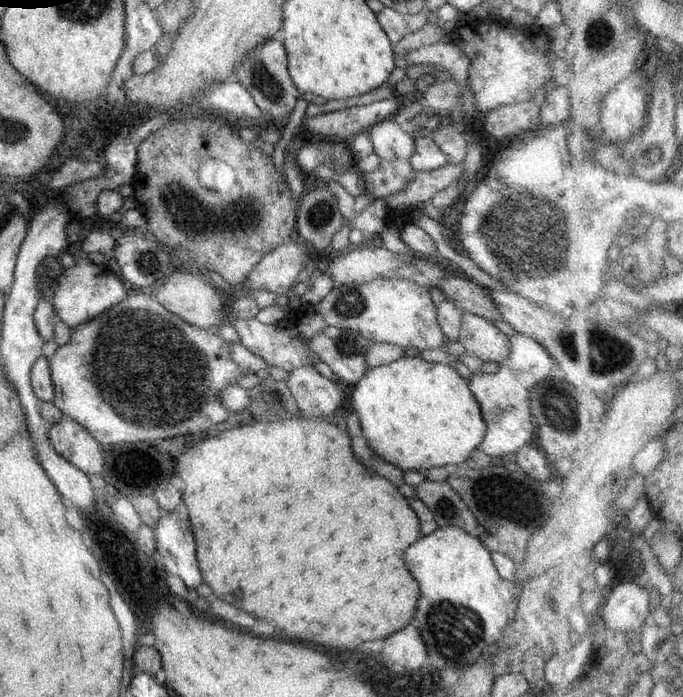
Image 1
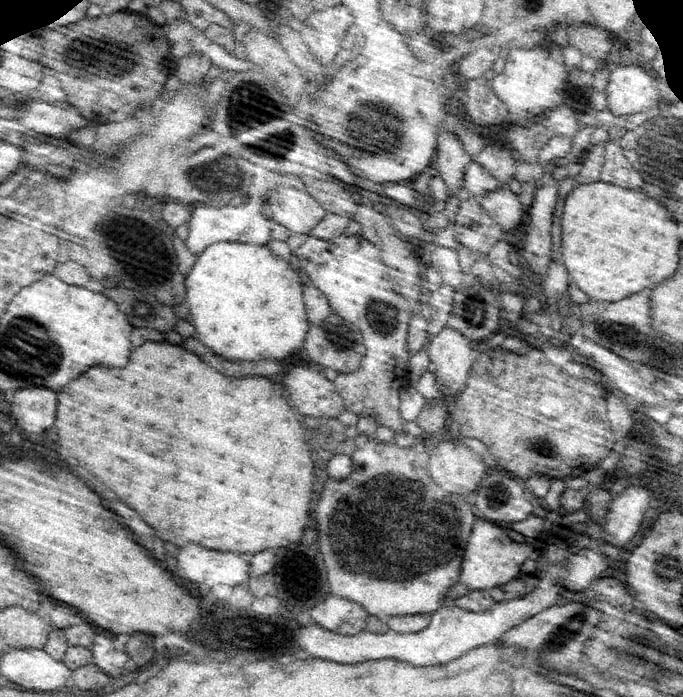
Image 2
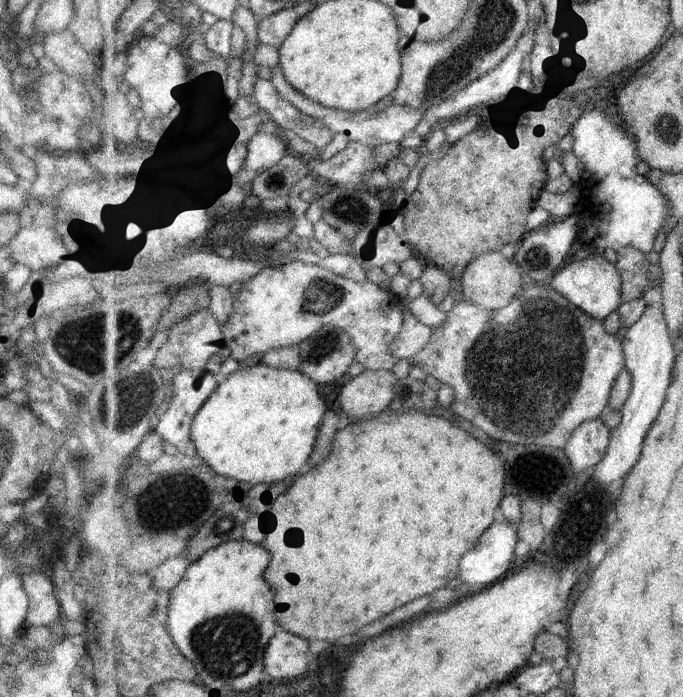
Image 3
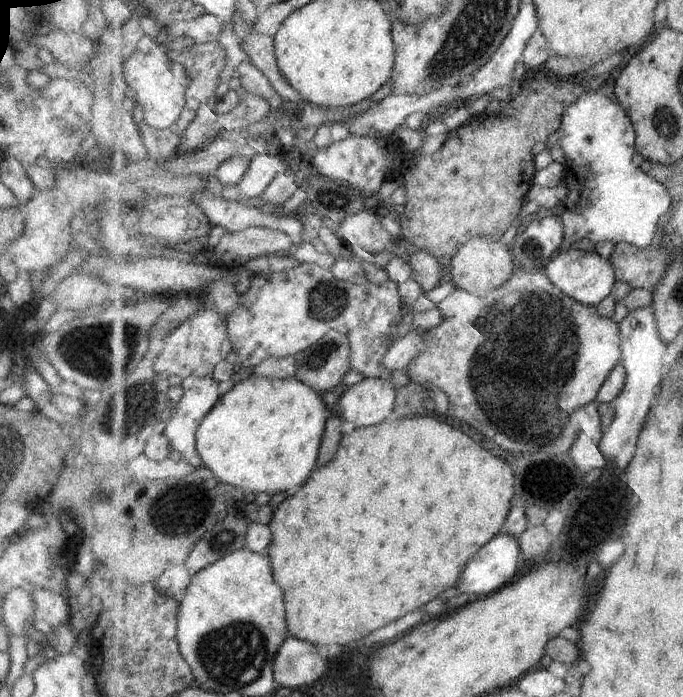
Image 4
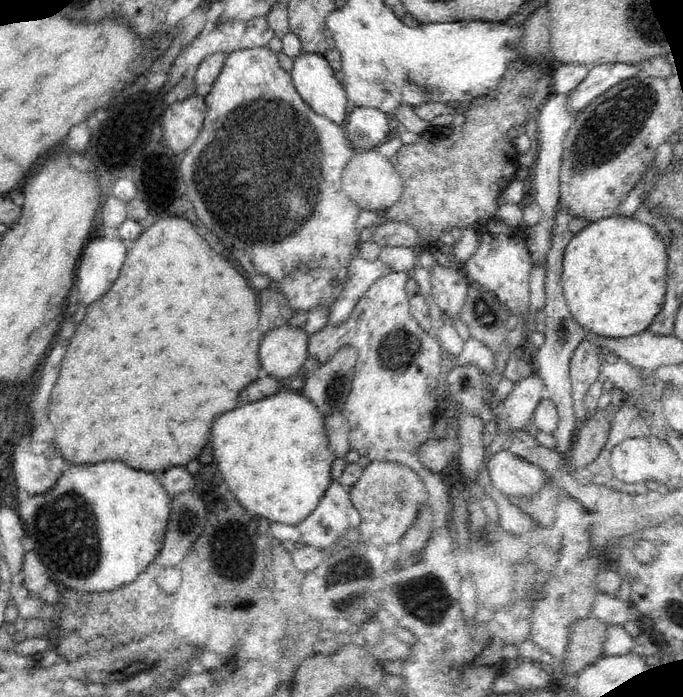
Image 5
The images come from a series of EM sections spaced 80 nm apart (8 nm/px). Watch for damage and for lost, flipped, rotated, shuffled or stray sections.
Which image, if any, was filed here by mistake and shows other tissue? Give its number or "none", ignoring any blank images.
none

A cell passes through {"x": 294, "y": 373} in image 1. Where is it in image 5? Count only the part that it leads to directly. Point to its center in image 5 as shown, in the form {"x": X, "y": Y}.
{"x": 282, "y": 350}

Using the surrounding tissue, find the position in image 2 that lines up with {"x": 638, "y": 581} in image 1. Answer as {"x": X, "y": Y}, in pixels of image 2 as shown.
{"x": 18, "y": 147}

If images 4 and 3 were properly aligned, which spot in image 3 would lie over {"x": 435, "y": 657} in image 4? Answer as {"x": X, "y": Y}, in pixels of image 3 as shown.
{"x": 428, "y": 650}

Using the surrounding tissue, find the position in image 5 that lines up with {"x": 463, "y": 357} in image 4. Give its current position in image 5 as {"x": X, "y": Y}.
{"x": 301, "y": 238}

